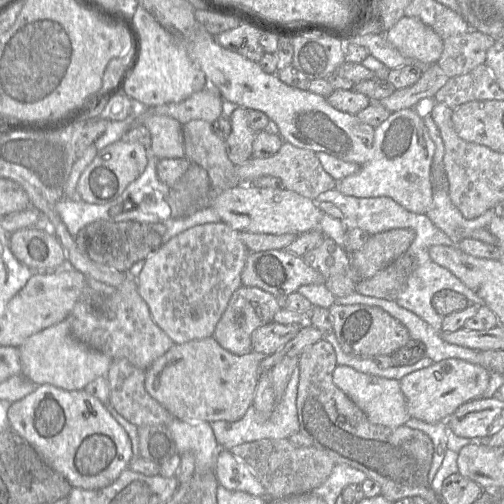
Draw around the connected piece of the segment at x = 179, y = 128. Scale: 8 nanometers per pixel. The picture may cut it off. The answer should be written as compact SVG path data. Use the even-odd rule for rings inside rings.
M154 115L144 119L151 134L150 153L158 159L185 157L183 124L165 115Z

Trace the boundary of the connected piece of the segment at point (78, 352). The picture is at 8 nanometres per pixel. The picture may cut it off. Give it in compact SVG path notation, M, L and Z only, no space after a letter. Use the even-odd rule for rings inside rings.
M70 315L61 322L45 328L19 347L22 375L37 385L54 384L66 390L82 390L98 377L106 377L111 359L77 340L71 333Z

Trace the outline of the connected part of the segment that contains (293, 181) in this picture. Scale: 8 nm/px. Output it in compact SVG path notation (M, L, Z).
M283 142L277 153L268 158L251 157L245 163L236 166L237 175L243 183L250 183L261 176L274 176L281 179L284 188L315 200L318 195L331 189L335 189L337 181L328 174L316 153L309 149L299 148L289 142Z

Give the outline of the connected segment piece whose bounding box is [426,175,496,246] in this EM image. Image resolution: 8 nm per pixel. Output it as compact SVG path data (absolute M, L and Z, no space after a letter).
M446 175L446 188L441 186L433 186L433 201L431 204L431 209L426 212L428 218L433 222L433 224L443 231L457 246L457 244L465 239L471 238L471 233L477 229L486 229L490 221L494 216L496 216L494 209L491 208L480 215L476 220L471 221L471 219L466 219L462 216L461 212L452 203L448 189L447 189L447 175Z

